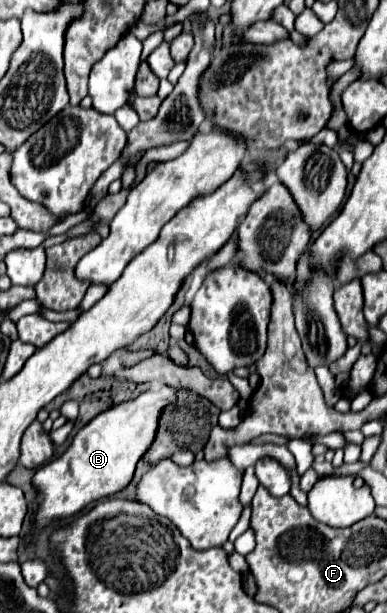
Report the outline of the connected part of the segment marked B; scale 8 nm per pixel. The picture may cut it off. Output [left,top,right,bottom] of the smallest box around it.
[32,386,176,536]

